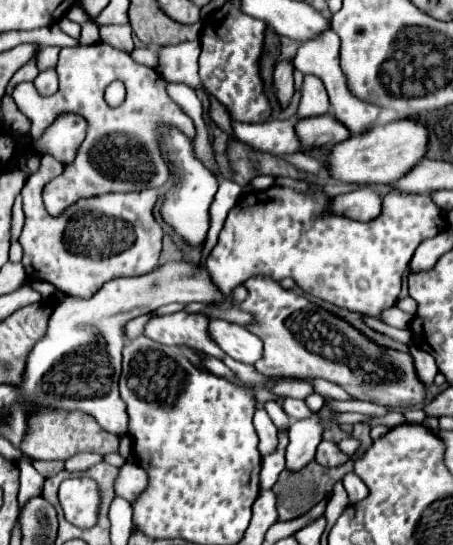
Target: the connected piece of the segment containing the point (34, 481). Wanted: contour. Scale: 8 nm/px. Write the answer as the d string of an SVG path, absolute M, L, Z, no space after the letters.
M22 455L17 464L20 470L18 501L20 501L20 507L22 507L30 497L42 493L44 477L32 467L32 459L28 455Z

